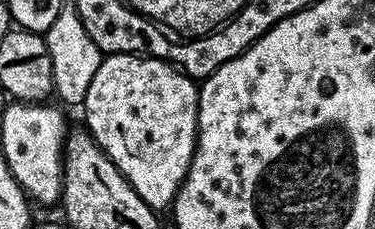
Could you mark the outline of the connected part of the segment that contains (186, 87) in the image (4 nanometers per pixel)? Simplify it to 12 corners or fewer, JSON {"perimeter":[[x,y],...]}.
{"perimeter":[[108,53],[86,130],[153,209],[196,152],[198,83]]}

